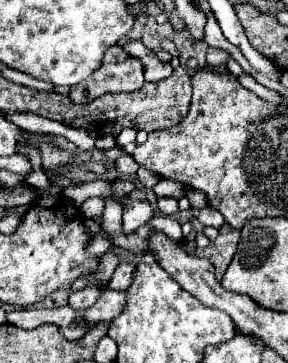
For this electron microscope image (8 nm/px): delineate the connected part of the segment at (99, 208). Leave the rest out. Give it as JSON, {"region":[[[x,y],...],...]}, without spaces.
{"region":[[[90,197],[80,205],[80,211],[86,219],[96,219],[104,211],[104,199],[102,197]]]}

